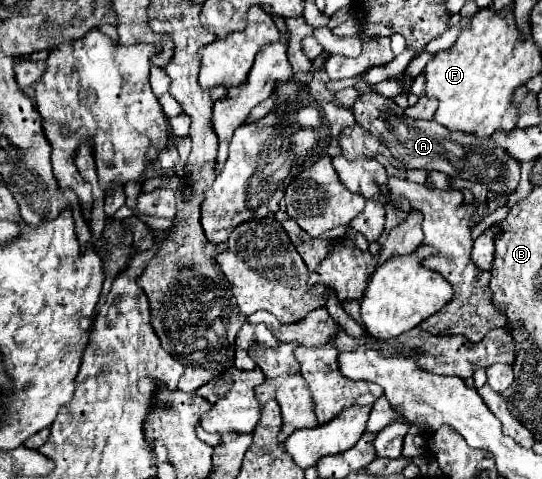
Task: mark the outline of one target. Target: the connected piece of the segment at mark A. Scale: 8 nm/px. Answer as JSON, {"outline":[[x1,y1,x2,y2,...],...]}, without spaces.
{"outline":[[362,77,356,79,354,85,360,93,356,99,352,113,356,123,366,131,376,135,390,153,406,161,406,169,426,169,426,171,442,171,454,179,476,181,486,185,488,191,494,193,510,193,518,187,520,181,520,163,510,157,502,147,498,147,492,137,478,137,474,133,454,133,436,121,418,121,404,115,404,109,398,107,390,97,384,97,372,89]]}

